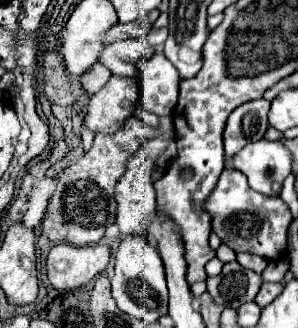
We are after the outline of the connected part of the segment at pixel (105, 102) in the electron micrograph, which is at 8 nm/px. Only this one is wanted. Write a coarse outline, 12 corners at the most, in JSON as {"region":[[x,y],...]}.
{"region":[[112,76],[88,104],[92,132],[118,130],[138,108],[136,78]]}

